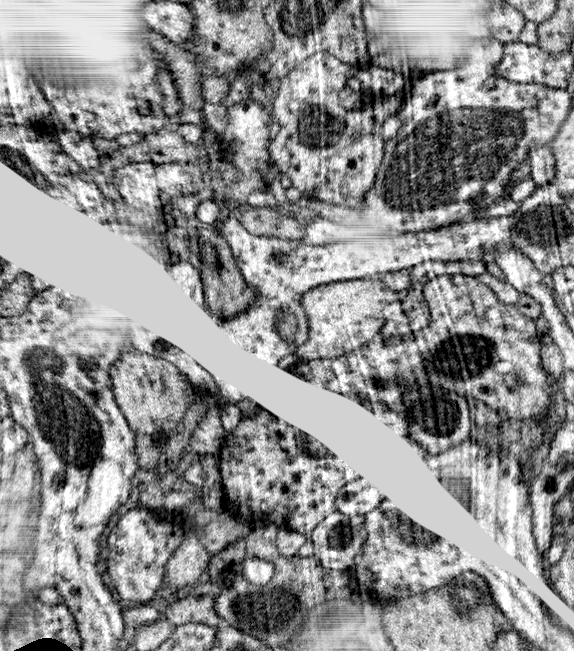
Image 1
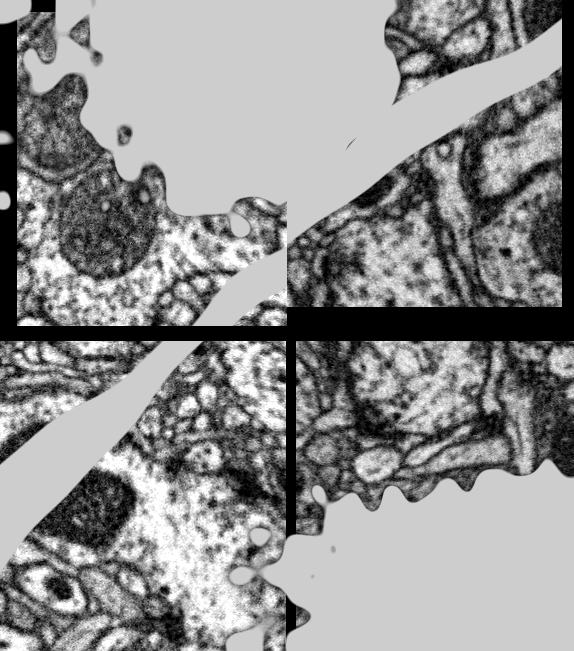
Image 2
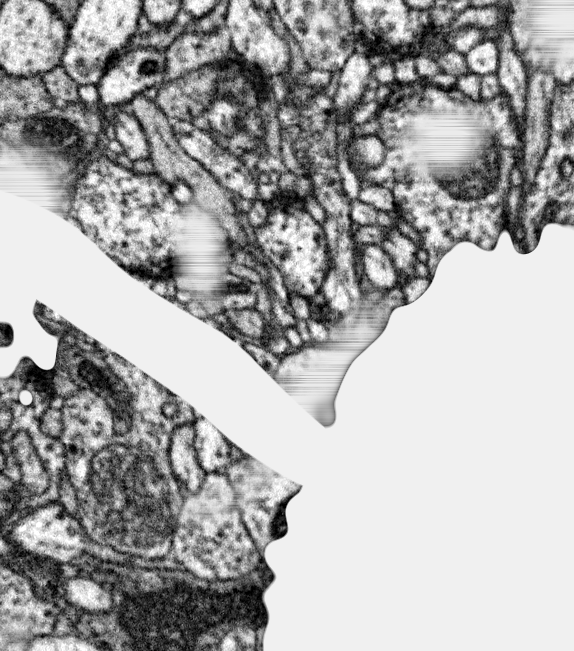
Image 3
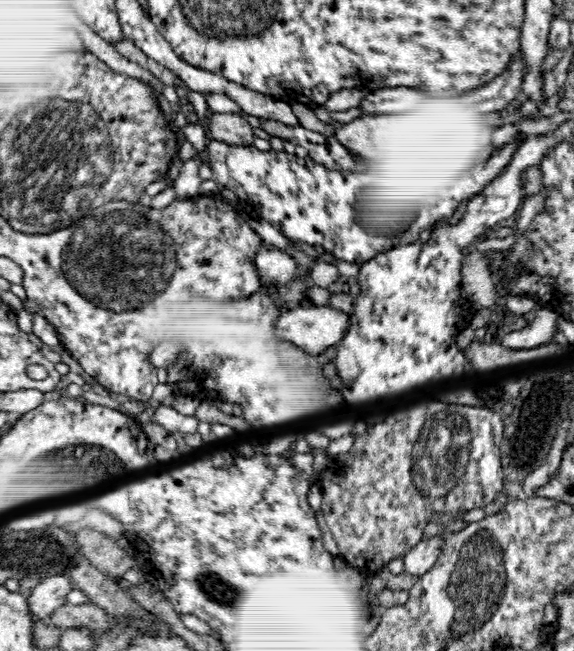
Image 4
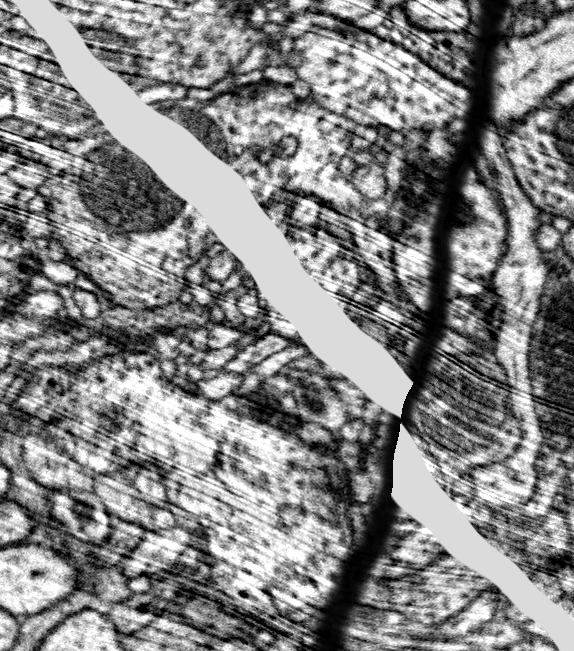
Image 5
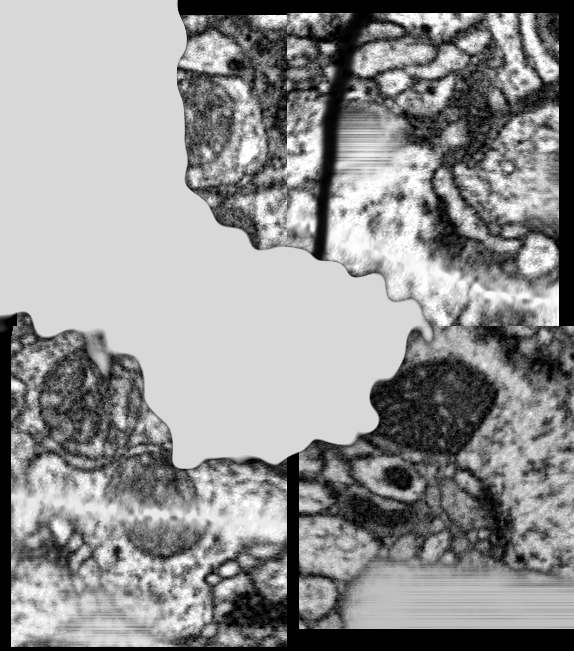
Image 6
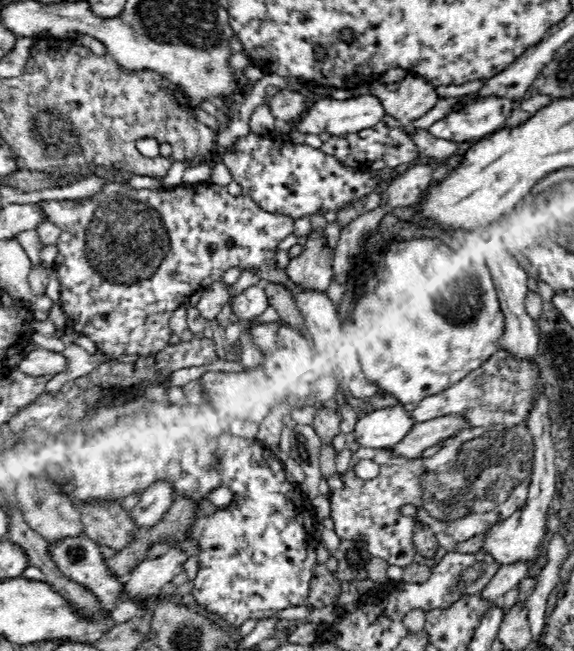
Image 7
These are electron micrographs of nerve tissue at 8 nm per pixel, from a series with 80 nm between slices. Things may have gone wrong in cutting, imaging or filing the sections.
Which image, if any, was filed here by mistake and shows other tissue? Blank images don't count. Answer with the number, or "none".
1

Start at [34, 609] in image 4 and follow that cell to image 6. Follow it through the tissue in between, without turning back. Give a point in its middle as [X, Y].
[430, 553]

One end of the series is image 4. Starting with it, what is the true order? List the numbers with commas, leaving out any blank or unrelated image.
4, 6, 2, 5, 7, 3

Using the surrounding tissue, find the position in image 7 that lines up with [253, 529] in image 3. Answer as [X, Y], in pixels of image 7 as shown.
[481, 350]

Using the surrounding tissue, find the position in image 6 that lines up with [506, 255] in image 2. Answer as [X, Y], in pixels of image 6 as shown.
[502, 185]

